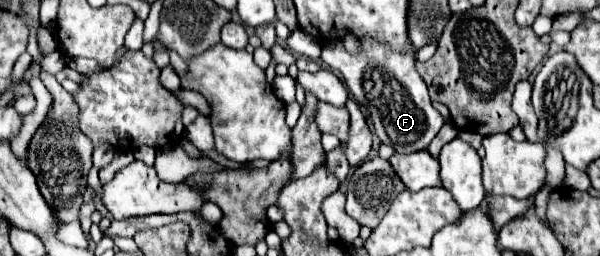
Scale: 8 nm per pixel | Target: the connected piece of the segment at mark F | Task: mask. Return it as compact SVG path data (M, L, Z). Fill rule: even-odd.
M337 42L335 46L323 46L321 60L329 68L343 74L351 96L369 112L375 134L383 144L389 144L397 152L405 154L427 150L431 140L443 128L445 120L431 106L427 86L415 72L415 58L409 58L409 54L397 54L387 46L369 46L369 42L359 44L359 54L349 54L343 48L343 42Z

